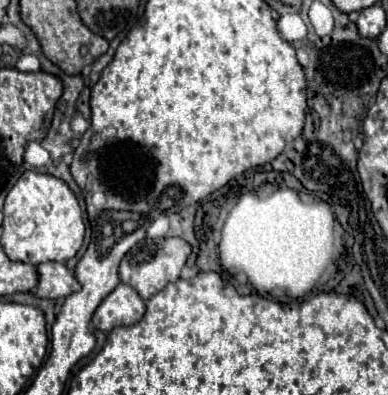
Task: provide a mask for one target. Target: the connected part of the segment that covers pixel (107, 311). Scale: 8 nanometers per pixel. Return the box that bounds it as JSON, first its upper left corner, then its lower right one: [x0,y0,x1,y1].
[92,282,146,332]

